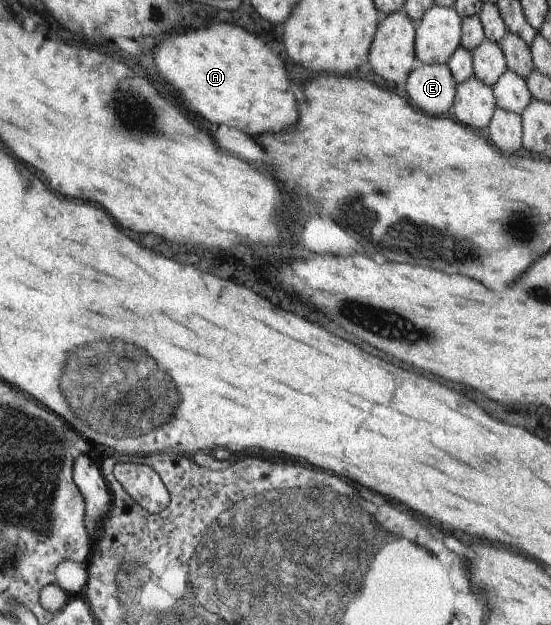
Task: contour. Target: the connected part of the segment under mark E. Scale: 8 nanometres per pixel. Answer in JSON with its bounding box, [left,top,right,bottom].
[406,62,458,115]

